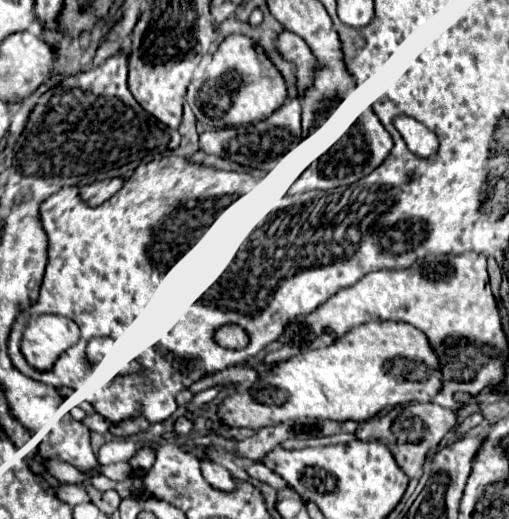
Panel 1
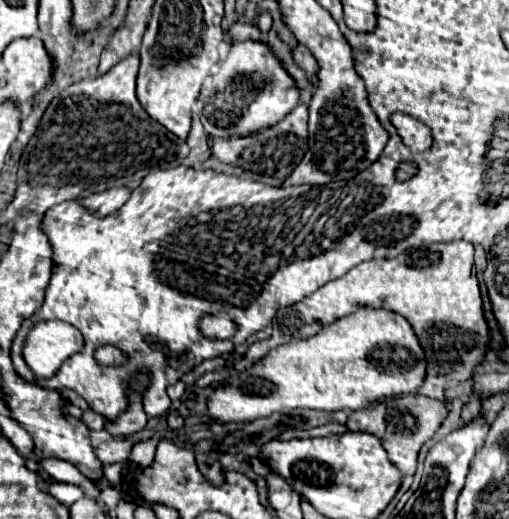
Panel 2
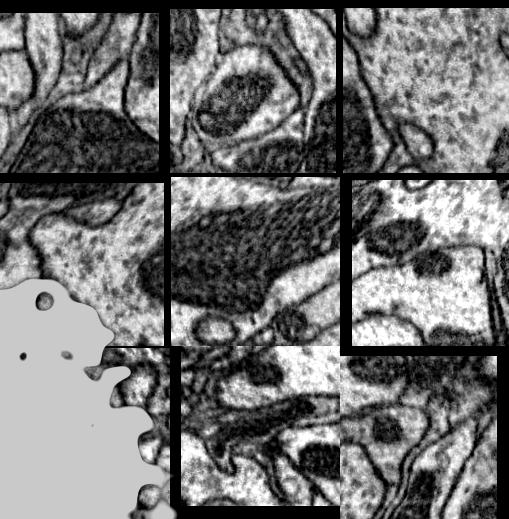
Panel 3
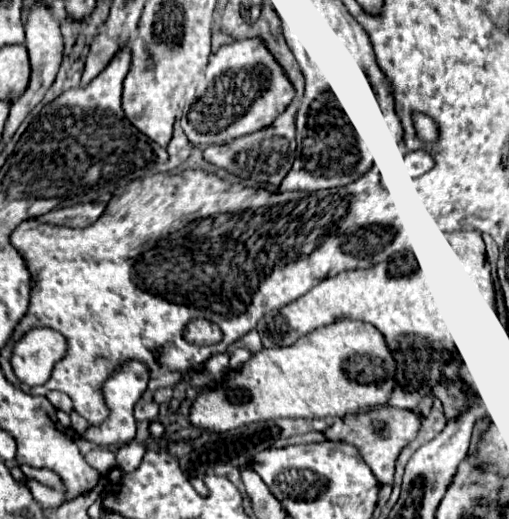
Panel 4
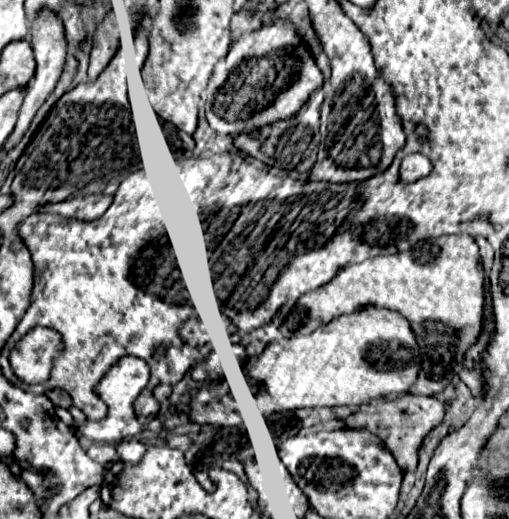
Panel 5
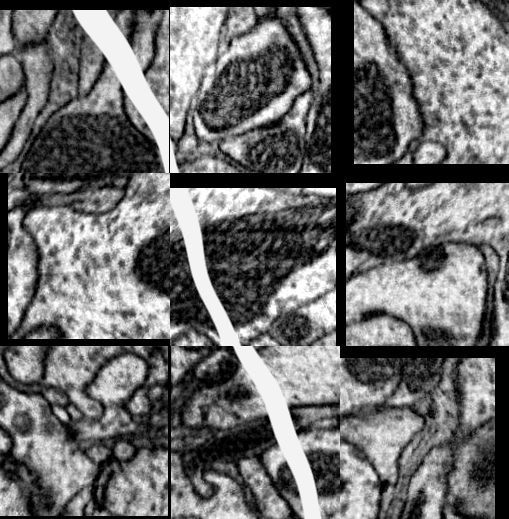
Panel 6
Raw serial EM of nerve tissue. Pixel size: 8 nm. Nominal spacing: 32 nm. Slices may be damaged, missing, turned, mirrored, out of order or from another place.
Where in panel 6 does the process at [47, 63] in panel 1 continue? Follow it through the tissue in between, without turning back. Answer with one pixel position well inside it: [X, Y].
[7, 76]

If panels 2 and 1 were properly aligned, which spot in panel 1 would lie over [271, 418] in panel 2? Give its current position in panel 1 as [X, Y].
[279, 427]

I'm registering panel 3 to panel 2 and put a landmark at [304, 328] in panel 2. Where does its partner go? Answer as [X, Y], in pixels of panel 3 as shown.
[305, 331]

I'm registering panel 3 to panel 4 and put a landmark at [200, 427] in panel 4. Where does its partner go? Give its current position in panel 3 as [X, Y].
[224, 407]

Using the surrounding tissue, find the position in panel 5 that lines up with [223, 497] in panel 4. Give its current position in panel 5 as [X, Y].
[229, 491]

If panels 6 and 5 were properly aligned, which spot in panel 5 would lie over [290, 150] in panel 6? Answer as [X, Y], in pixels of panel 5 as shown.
[305, 143]

